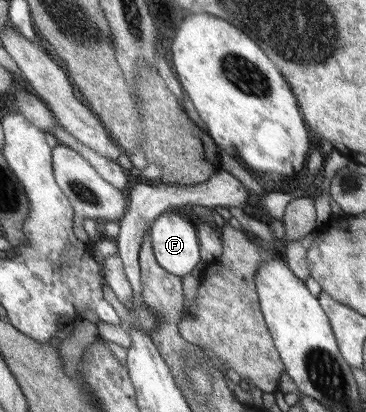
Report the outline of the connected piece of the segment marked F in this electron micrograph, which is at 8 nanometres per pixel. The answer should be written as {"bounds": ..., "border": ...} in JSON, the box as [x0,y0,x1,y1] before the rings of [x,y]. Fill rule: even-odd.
{"bounds":[149,212,199,280],"border":[[[171,212],[159,215],[151,224],[149,238],[158,265],[181,280],[199,262],[195,226],[178,215]]]}

